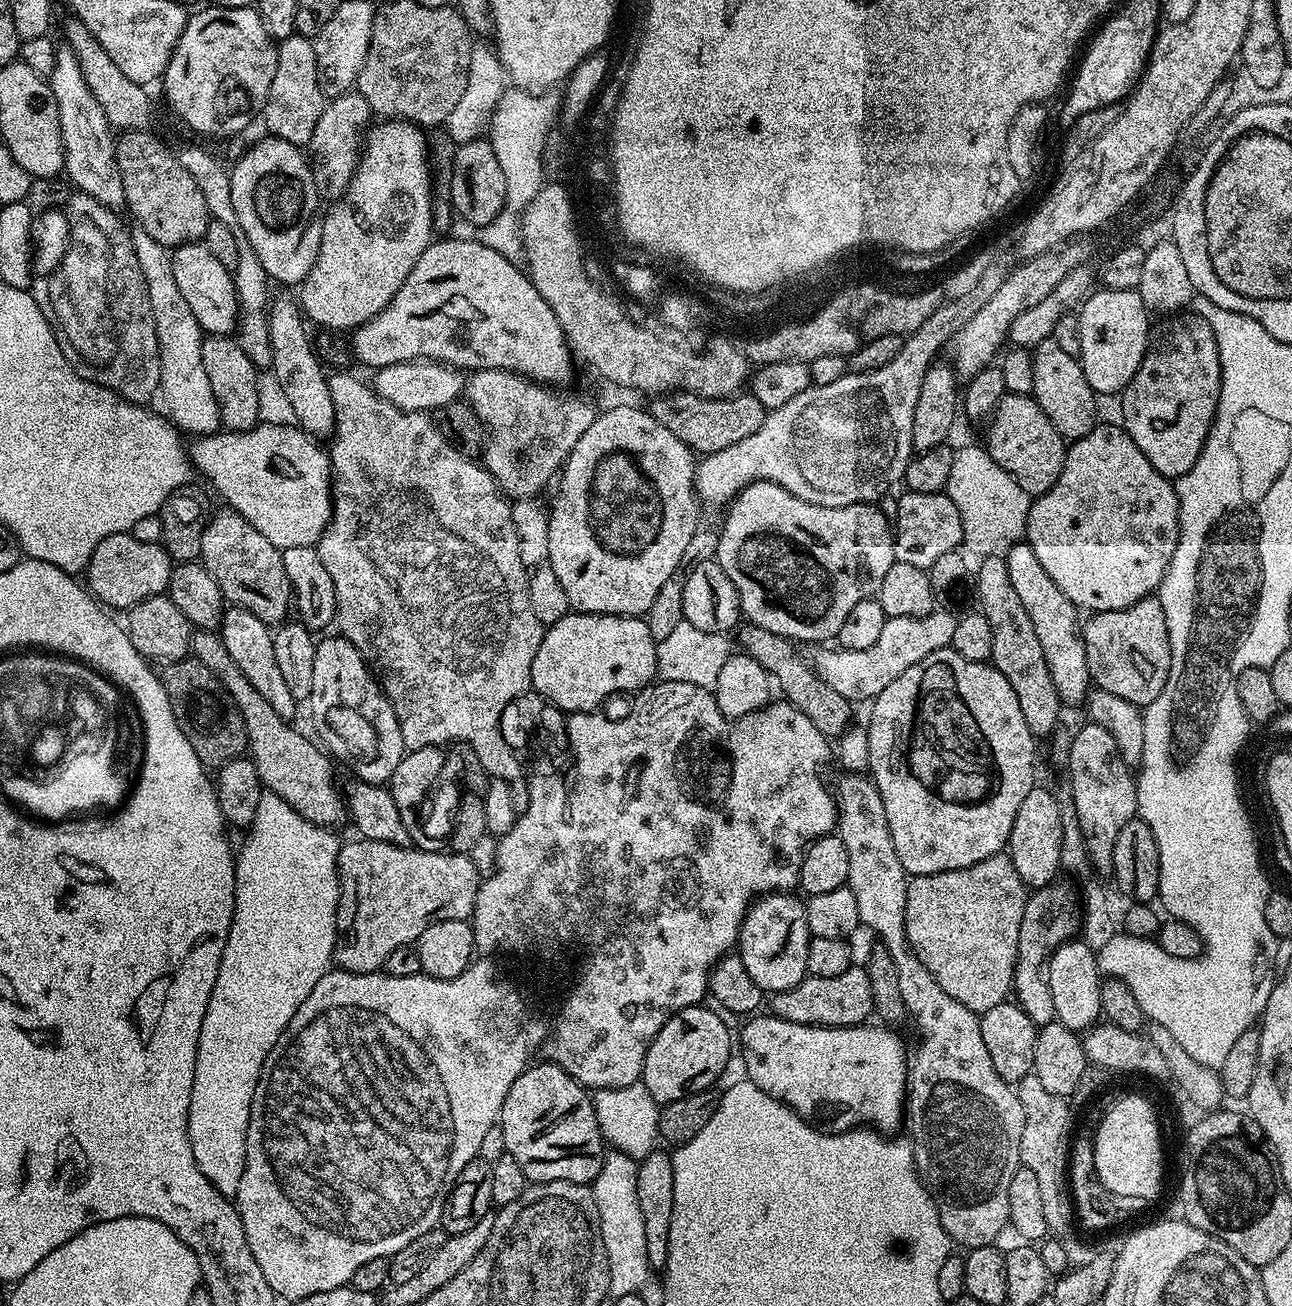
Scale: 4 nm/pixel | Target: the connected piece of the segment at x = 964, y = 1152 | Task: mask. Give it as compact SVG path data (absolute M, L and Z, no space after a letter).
M844 774L841 777L836 788L834 784L837 814L835 831L842 838L842 846L846 846L846 855L850 857L850 874L846 887L858 901L861 925L869 924L872 927L876 940L894 960L902 1002L905 1003L907 1015L912 1020L916 1019L916 1028L920 1031L920 1049L916 1057L910 1060L906 1093L906 1124L912 1127L910 1139L916 1175L928 1187L949 1240L959 1247L961 1244L964 1250L987 1244L995 1245L1000 1231L1009 1227L1010 1174L1022 1167L1020 1143L1022 1126L1026 1126L1026 1114L1022 1114L1022 1102L1016 1095L1015 1087L1006 1083L998 1070L994 1070L994 1062L990 1062L986 1042L982 1042L980 1016L966 1010L962 1002L950 998L950 994L938 986L938 978L934 978L934 974L922 966L908 944L906 890L910 877L902 862L898 862L898 854L894 851L894 838L890 838L882 794L878 794L875 782L867 775Z

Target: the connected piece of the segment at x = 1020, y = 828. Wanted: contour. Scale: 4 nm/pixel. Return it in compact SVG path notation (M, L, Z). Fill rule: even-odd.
M1037 786L1026 794L1014 818L1014 830L1010 830L1006 854L1014 862L1014 870L1018 870L1018 878L1022 878L1029 889L1044 888L1057 879L1056 872L1061 871L1062 825L1055 791L1047 792L1043 786Z

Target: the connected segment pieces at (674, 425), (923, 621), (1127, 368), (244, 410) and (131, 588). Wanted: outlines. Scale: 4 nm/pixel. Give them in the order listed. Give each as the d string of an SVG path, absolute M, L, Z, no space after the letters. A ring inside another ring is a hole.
M681 390L653 396L650 403L652 403L650 405L652 417L662 422L662 426L666 426L666 430L670 430L674 438L678 438L696 454L726 450L726 446L734 446L734 442L742 442L742 438L754 434L754 430L762 426L766 415L762 402L758 402L758 398L751 394L707 400L705 396L695 396L693 392Z
M933 610L928 616L922 618L898 618L887 617L882 626L882 634L874 641L874 646L867 650L850 650L840 648L836 652L820 652L814 659L816 673L829 686L834 686L838 694L846 699L859 702L871 702L876 699L898 674L906 674L914 662L922 662L926 654L934 654L934 650L942 650L949 647L954 638L954 626L957 622L955 615L948 612Z
M1101 287L1093 291L1078 309L1081 332L1081 354L1078 357L1086 382L1095 393L1121 393L1138 374L1138 366L1148 353L1150 313L1139 291Z
M205 335L202 342L202 366L206 369L206 378L210 378L210 390L214 390L214 402L218 402L220 423L230 432L249 432L261 423L260 416L260 384L256 381L258 369L246 358L246 350L242 350L239 339L227 336Z
M131 532L110 534L110 538L98 542L98 550L90 558L86 587L101 605L127 610L146 598L167 593L173 567L174 561L163 543L138 542Z

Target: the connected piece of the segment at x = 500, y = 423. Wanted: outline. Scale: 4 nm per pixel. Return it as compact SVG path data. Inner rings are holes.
M483 368L481 372L473 372L467 377L466 402L472 407L474 414L478 414L485 429L490 430L482 449L483 467L496 479L496 484L509 501L537 497L551 480L553 483L554 477L563 469L570 450L574 450L578 438L582 438L582 434L586 434L586 429L590 427L590 422L596 420L598 412L597 409L592 409L590 401L583 400L580 396L567 396L564 392L567 391L553 391L551 387L537 384L527 376L501 368Z

